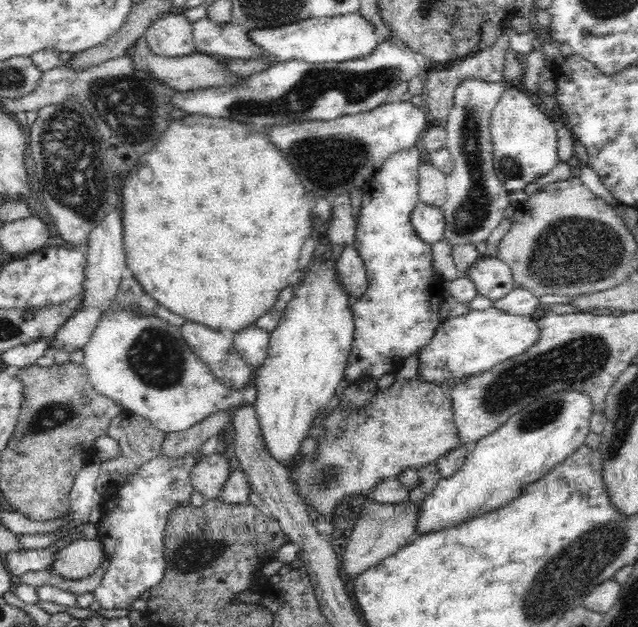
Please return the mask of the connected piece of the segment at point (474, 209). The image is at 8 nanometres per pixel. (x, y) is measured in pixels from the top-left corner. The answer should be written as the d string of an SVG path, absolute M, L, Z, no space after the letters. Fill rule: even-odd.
M466 79L454 91L454 107L444 126L447 136L445 148L453 157L453 168L447 175L447 197L441 206L446 221L446 233L443 233L442 239L447 240L450 247L486 241L494 228L505 219L506 209L513 204L509 191L495 174L489 124L492 111L508 87L505 81L487 83Z

